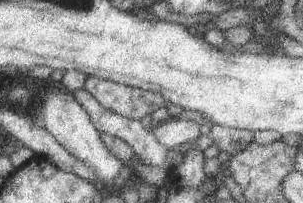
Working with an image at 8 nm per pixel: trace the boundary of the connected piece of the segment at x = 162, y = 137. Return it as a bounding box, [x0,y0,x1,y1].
[152,118,202,148]

